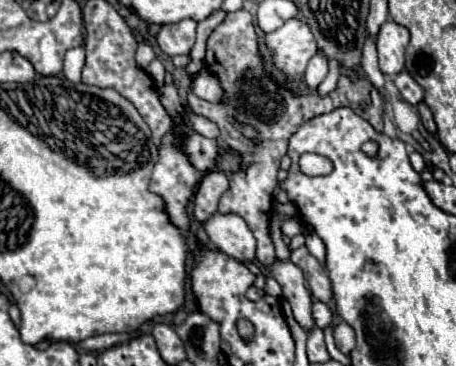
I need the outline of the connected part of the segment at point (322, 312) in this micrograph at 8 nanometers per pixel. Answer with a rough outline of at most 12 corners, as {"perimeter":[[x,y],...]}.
{"perimeter":[[314,301],[312,315],[320,329],[332,325],[332,311],[326,303]]}

